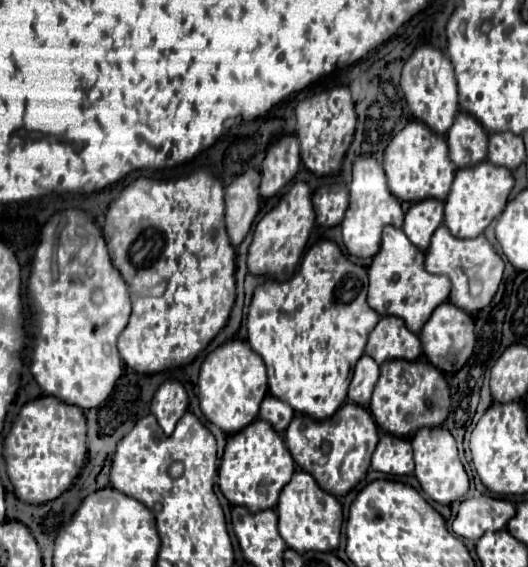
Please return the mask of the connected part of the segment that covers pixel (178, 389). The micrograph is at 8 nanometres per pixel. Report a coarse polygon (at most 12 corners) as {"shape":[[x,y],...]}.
{"shape":[[179,380],[159,386],[151,414],[169,436],[187,410],[187,392]]}

